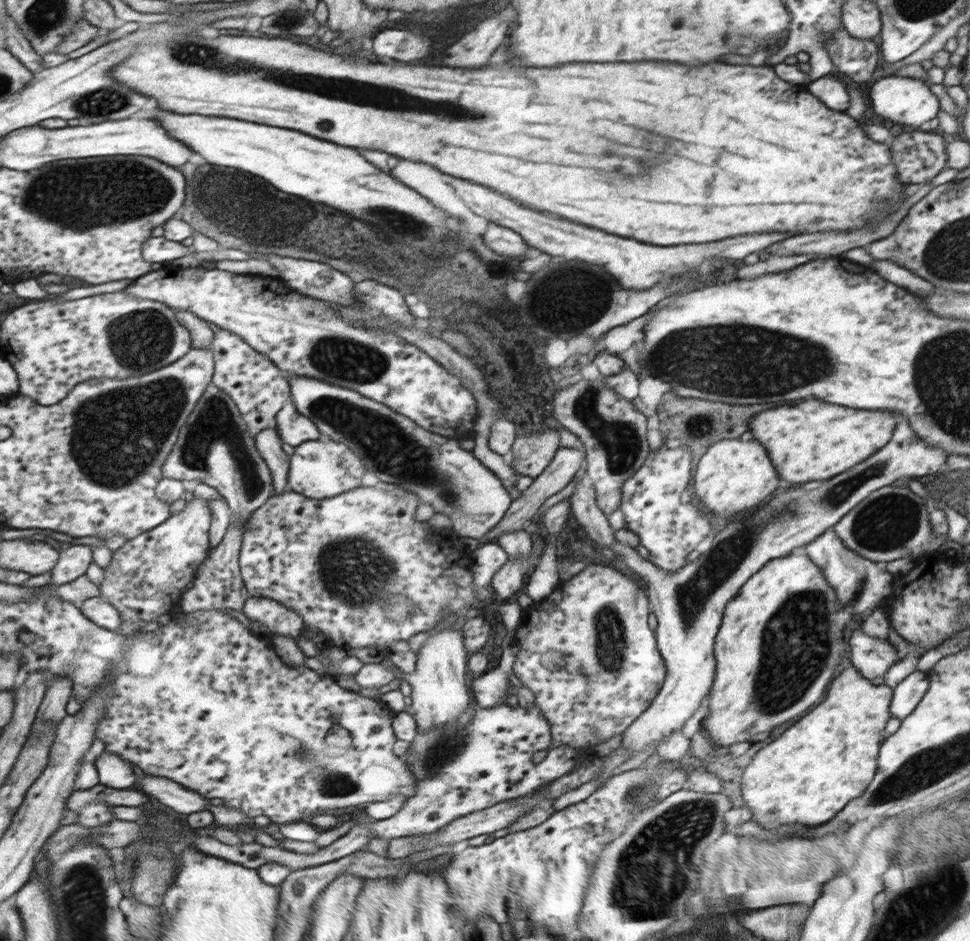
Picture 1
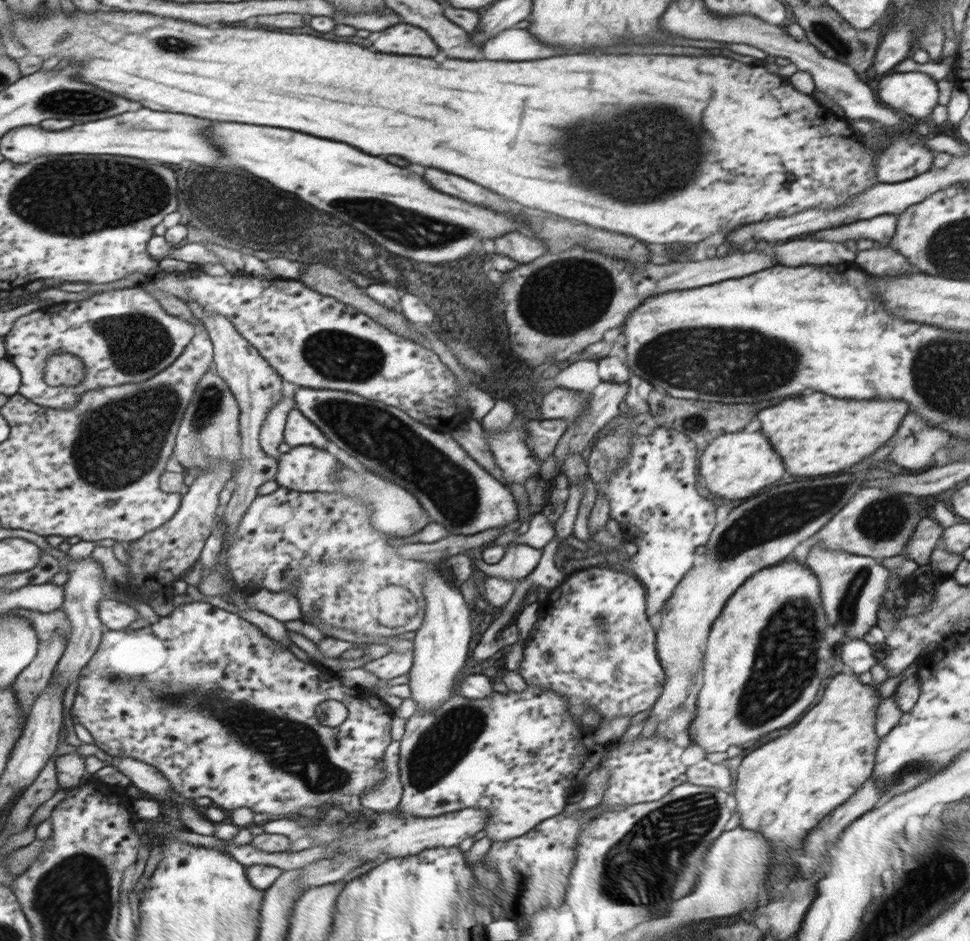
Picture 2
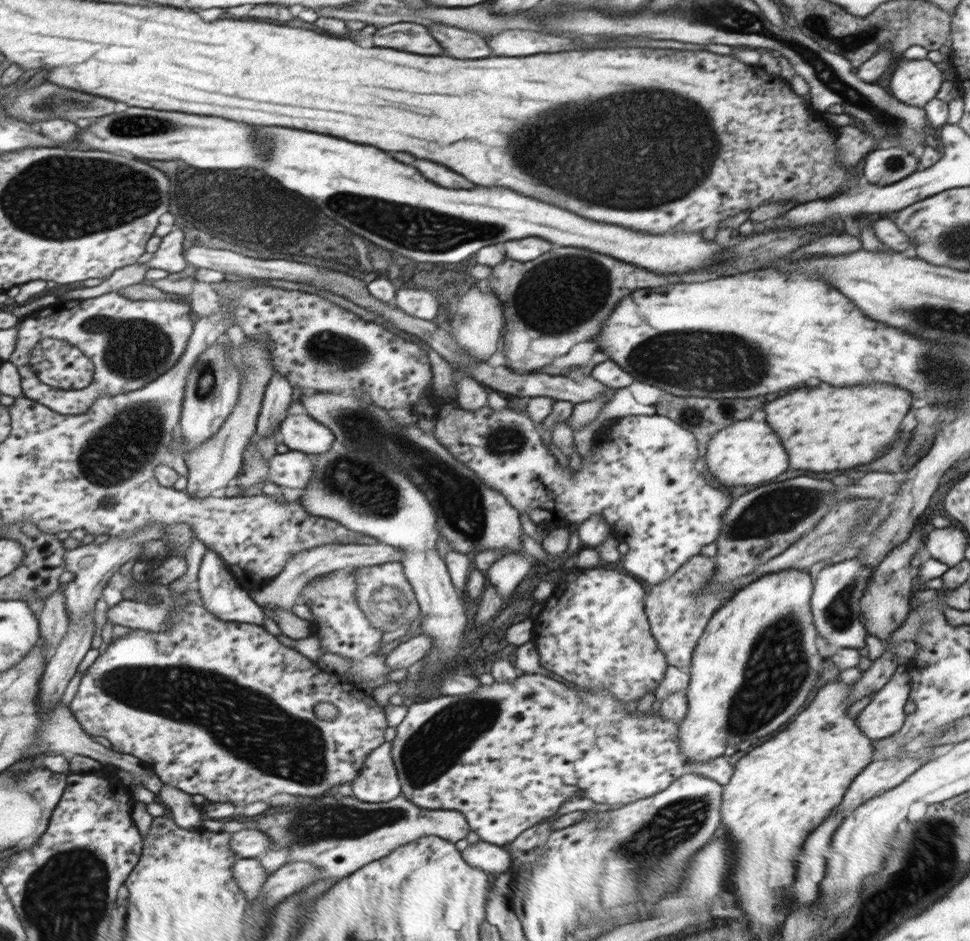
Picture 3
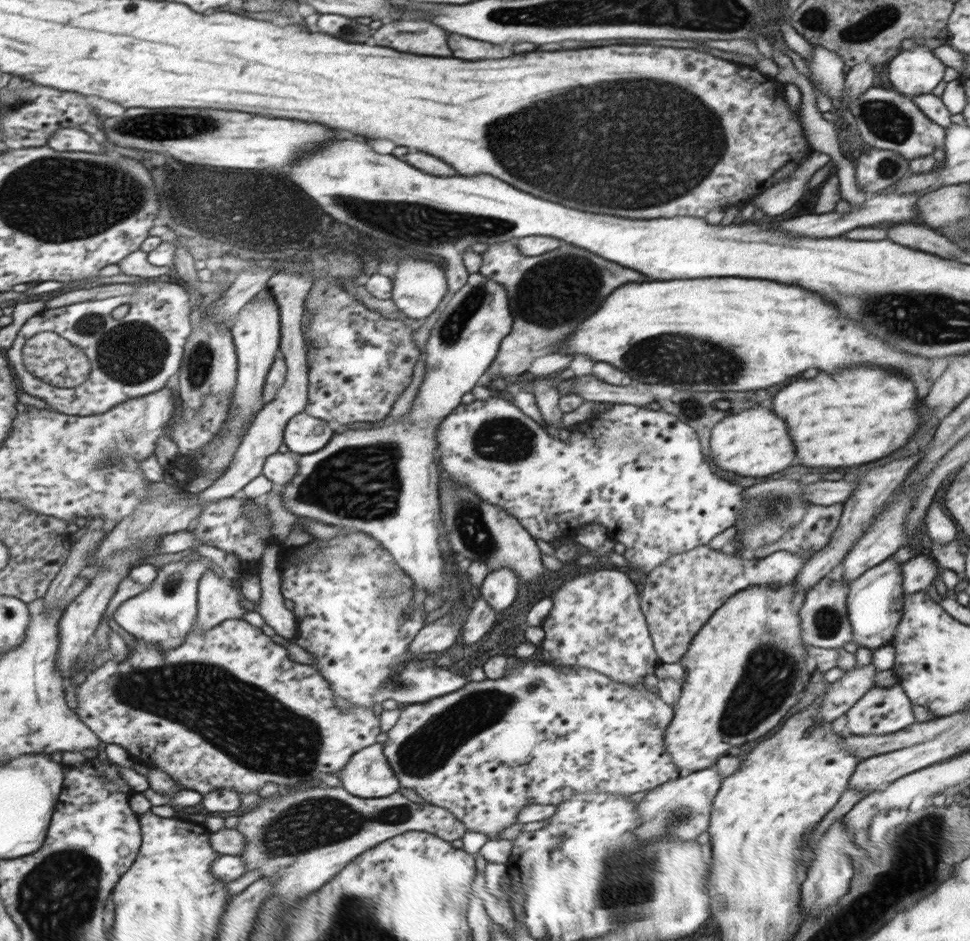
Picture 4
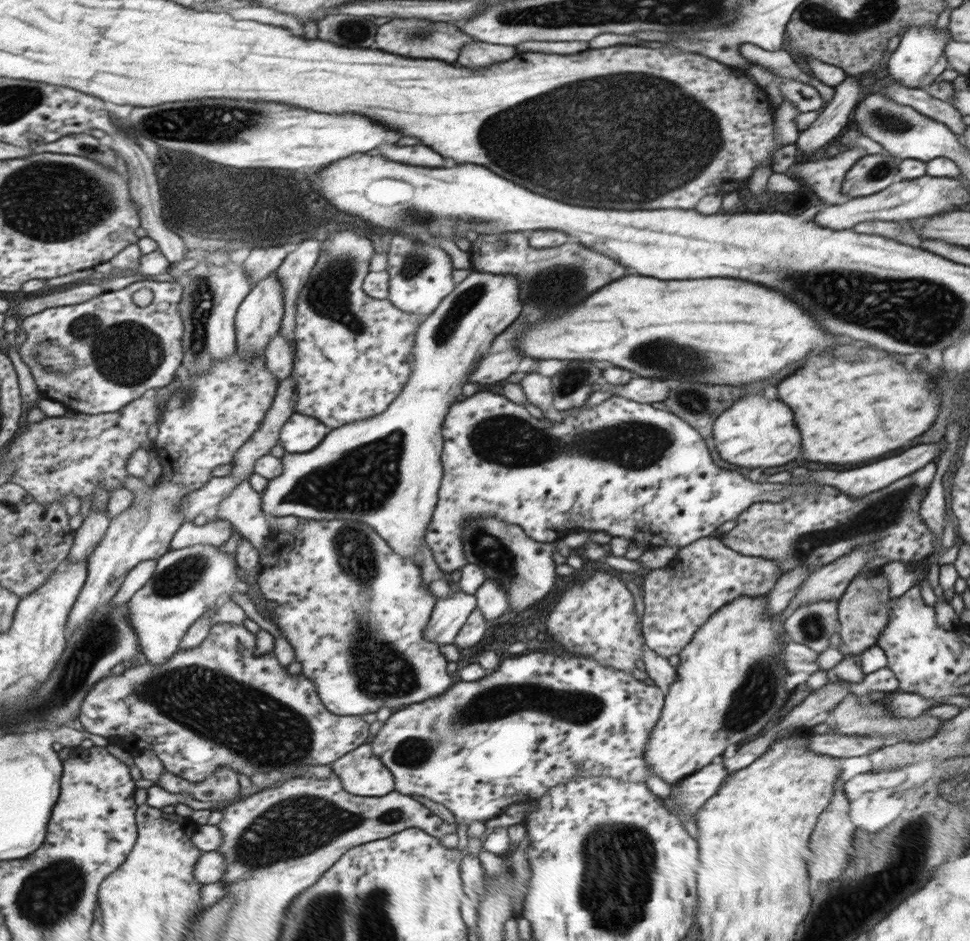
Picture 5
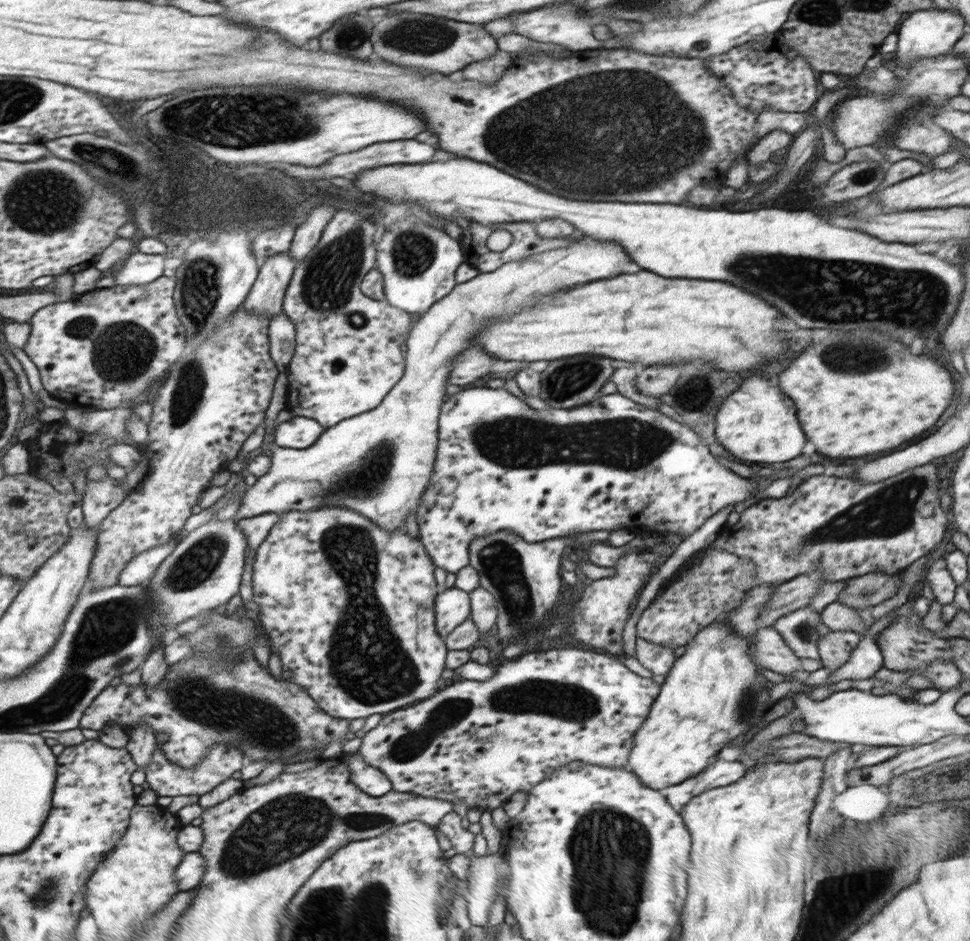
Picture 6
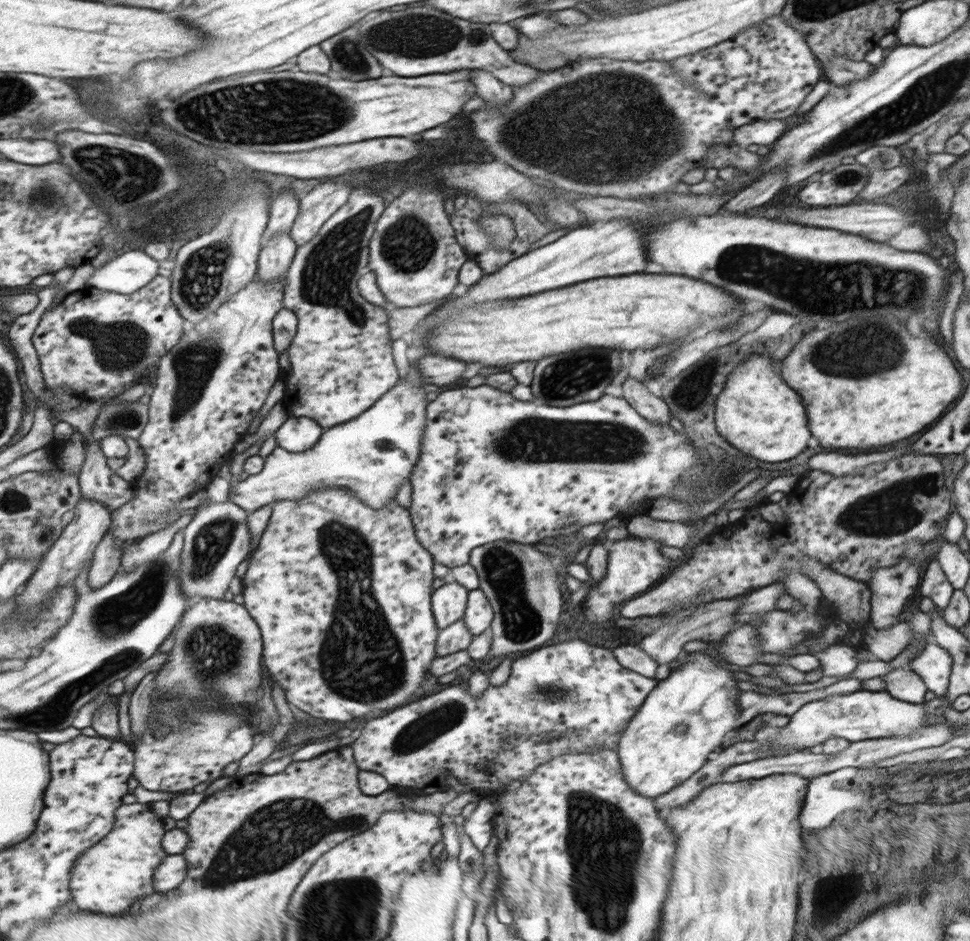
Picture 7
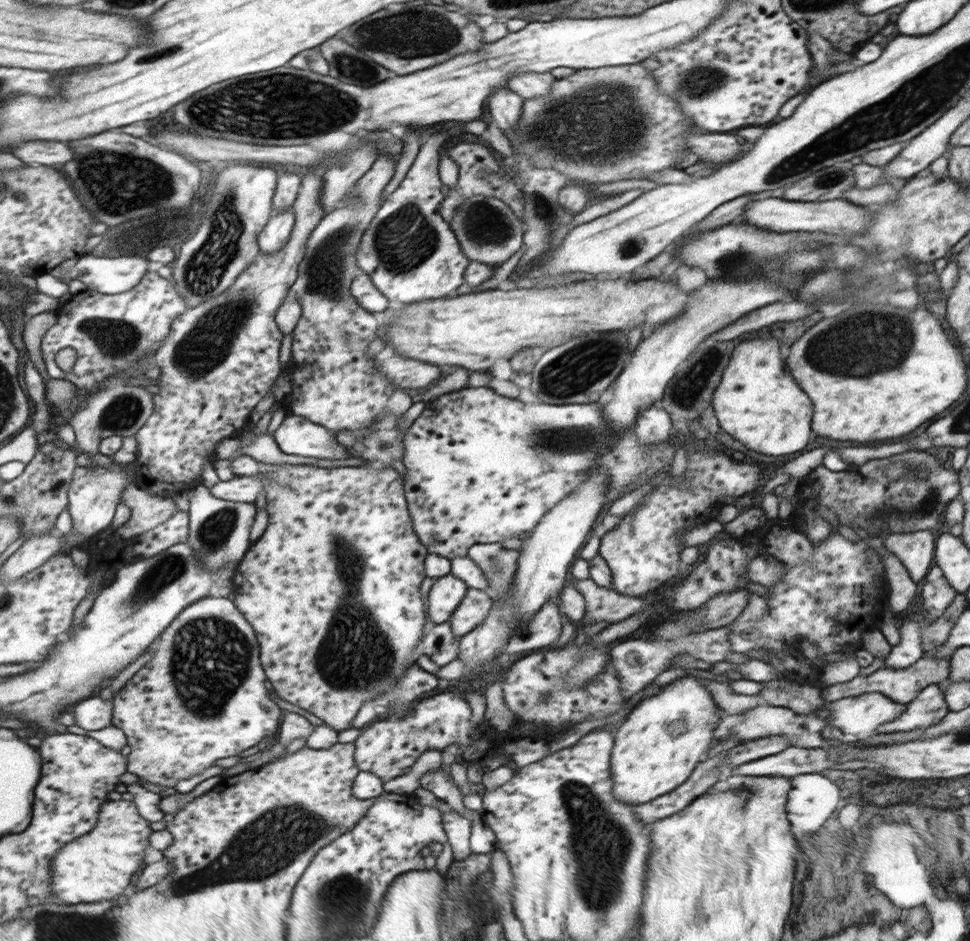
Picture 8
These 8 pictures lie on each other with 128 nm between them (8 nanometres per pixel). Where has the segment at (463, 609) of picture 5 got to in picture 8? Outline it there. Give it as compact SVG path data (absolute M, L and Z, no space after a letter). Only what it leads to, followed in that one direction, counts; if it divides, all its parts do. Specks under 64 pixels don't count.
M451 572L435 580L428 594L427 614L432 622L438 624L452 617L454 610L457 610L466 596L469 587Z

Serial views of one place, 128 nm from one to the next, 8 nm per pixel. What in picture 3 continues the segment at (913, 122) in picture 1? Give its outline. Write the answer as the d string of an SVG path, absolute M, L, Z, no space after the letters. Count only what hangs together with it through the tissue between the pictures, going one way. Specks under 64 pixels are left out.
M907 59L890 75L891 94L902 103L924 108L936 97L945 75L930 59Z

